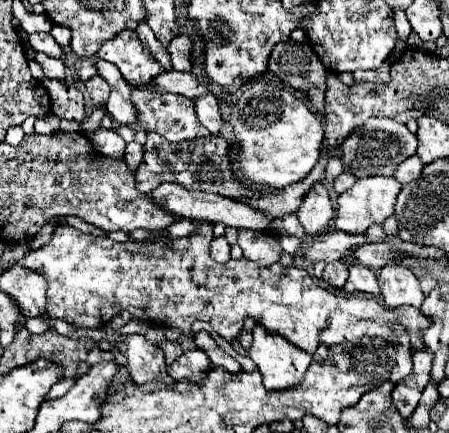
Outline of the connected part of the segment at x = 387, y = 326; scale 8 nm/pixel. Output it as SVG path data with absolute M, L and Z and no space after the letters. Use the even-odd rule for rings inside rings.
M198 222L198 228L190 234L190 236L184 236L184 238L172 238L166 234L166 230L160 230L160 232L154 232L154 238L152 240L144 240L144 242L124 242L124 244L118 244L118 242L110 242L106 236L86 236L86 234L80 234L76 228L68 226L68 224L62 224L62 226L56 226L54 230L54 236L52 240L38 248L38 250L32 250L28 252L20 264L26 266L26 268L32 268L36 272L40 272L46 282L48 282L48 304L46 304L46 312L52 316L52 318L62 318L66 322L72 322L80 328L102 328L106 326L114 316L118 316L120 312L130 312L134 316L134 320L140 320L140 322L146 322L146 324L152 324L152 326L164 326L164 328L178 328L182 334L190 334L190 324L196 322L196 320L202 320L202 322L208 322L212 324L212 328L226 340L226 342L232 342L238 338L240 330L242 330L242 322L246 318L254 318L258 324L262 324L270 334L278 334L282 336L284 340L290 340L290 344L298 346L300 350L308 352L308 354L314 354L316 348L320 344L344 344L344 342L354 342L362 336L370 336L370 338L382 338L382 340L388 340L388 342L394 342L396 340L396 334L392 330L392 324L402 324L406 328L406 334L410 336L410 350L416 352L416 350L426 350L424 346L424 340L422 340L422 334L430 328L432 320L428 316L424 316L418 308L396 308L396 310L390 310L386 306L382 306L380 302L376 302L374 298L364 298L364 296L338 296L336 292L332 290L326 290L322 288L306 270L302 268L296 268L296 266L288 266L284 268L282 264L272 264L268 268L260 268L258 264L246 260L246 258L240 258L240 260L228 260L226 264L218 264L216 260L210 258L210 238L212 238L212 224L210 222Z

